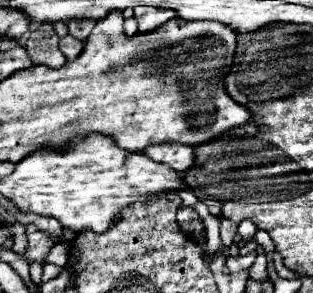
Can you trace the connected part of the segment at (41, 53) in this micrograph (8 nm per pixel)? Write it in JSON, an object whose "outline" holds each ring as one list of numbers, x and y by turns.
{"outline":[[43,24,37,31,31,34,31,37,26,43,26,51,30,56,34,65,47,65,51,69,59,69,67,63,65,55,60,51,57,45,48,45,50,42,44,40,41,37,56,36,52,24]]}

